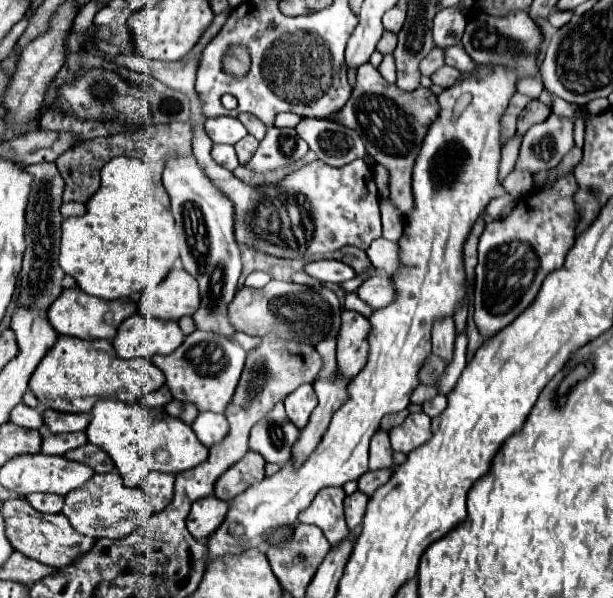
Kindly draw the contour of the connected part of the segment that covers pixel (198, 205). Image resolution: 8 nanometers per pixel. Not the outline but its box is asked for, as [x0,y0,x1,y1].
[163,157,241,339]

